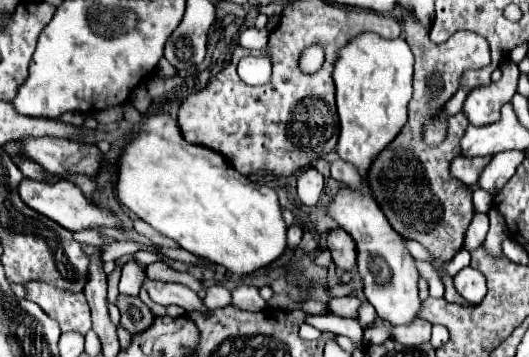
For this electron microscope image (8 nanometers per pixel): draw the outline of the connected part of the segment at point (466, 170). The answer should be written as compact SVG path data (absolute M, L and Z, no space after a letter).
M456 157L452 161L452 175L456 179L462 179L466 185L472 185L478 181L482 169L490 163L488 157L474 157L474 159L466 159L466 157Z

